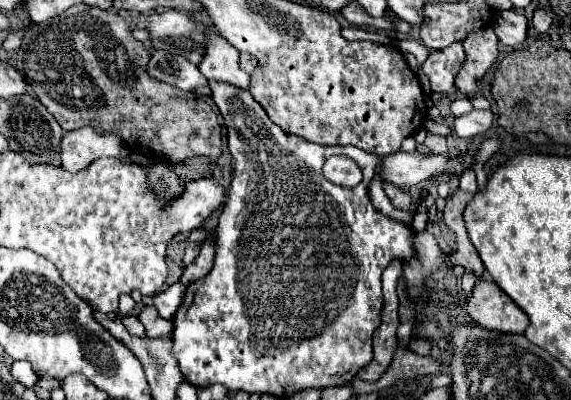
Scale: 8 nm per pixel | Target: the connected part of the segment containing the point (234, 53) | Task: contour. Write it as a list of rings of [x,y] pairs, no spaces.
[[[205,31],[205,55],[197,65],[207,79],[225,81],[241,89],[249,89],[249,75],[239,69],[239,51],[227,43],[217,31]]]

